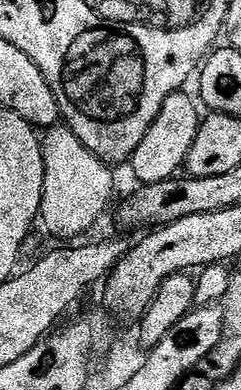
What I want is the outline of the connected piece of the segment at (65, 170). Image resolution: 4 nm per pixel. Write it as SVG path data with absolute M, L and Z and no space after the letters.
M66 125L46 128L41 142L45 161L45 185L41 197L39 219L47 226L48 233L56 235L59 241L78 240L75 238L85 234L102 217L103 210L111 203L111 194L115 191L115 179L111 176L112 168L108 164L102 163L92 151L85 149L85 145L81 145L81 141Z

